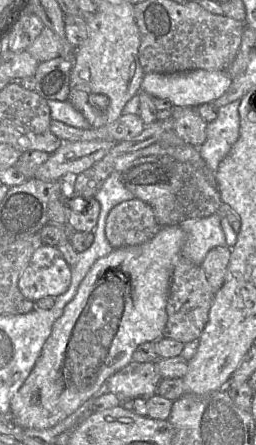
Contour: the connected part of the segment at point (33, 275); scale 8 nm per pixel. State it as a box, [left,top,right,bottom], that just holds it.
[18,245,71,302]

